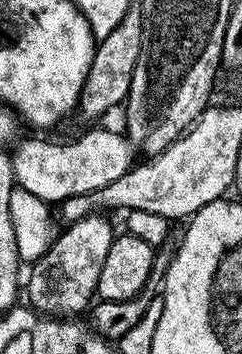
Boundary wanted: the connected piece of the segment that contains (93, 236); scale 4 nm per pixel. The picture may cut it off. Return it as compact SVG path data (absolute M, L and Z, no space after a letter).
M95 213L69 224L65 228L67 231L59 230L50 248L29 268L30 280L27 283L25 280L24 295L30 298L27 299L29 306L35 311L51 317L78 317L82 310L83 314L95 302L100 269L104 269L104 261L108 261L108 249L112 249L116 238L116 230L105 218L105 214Z

